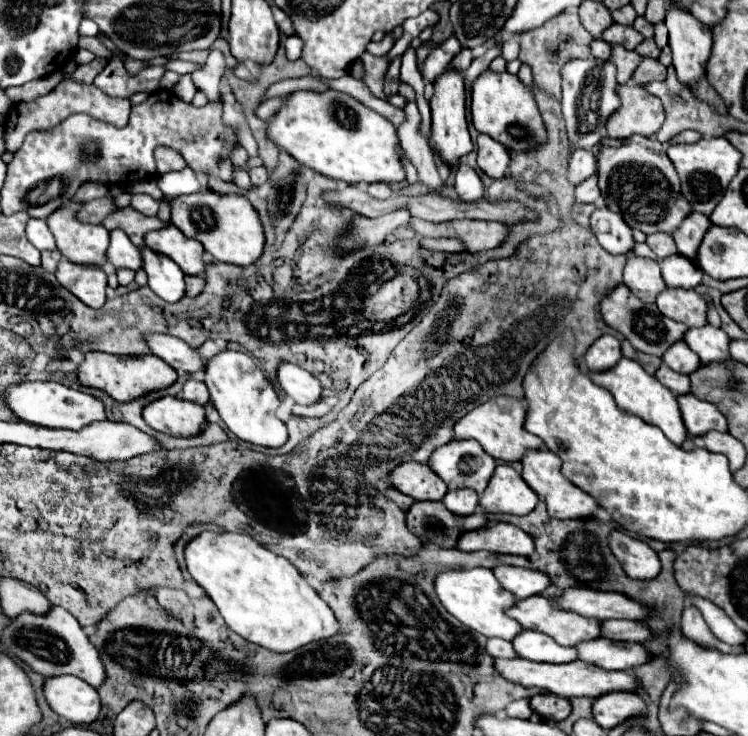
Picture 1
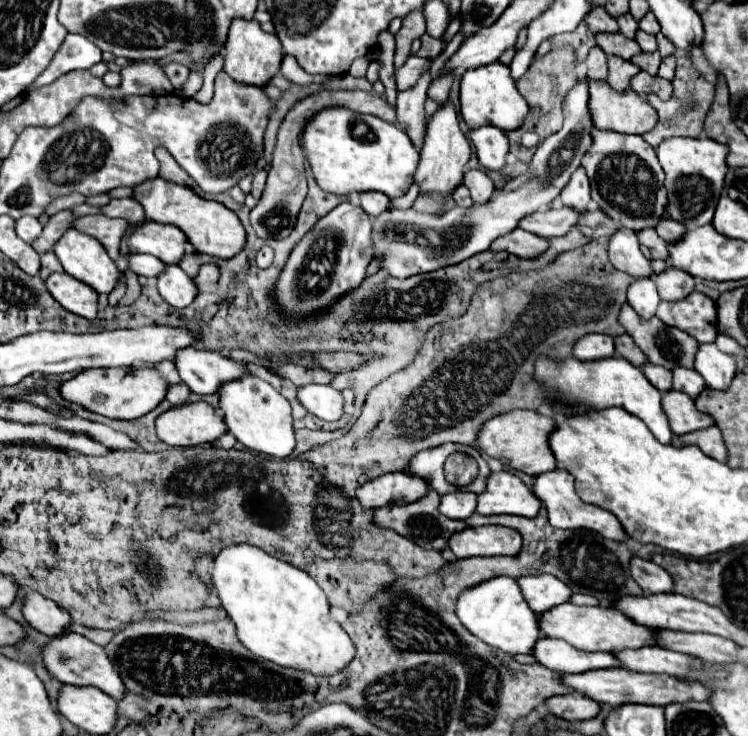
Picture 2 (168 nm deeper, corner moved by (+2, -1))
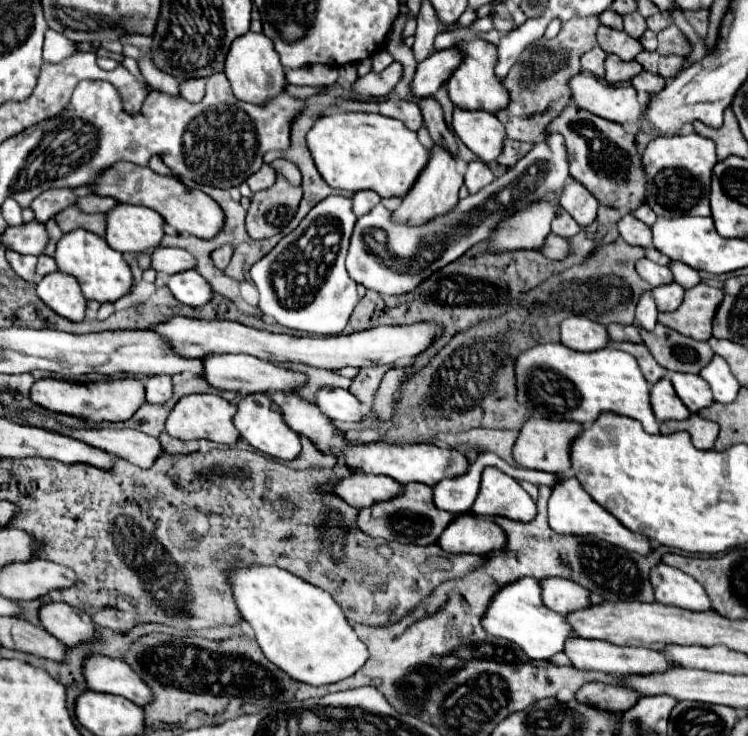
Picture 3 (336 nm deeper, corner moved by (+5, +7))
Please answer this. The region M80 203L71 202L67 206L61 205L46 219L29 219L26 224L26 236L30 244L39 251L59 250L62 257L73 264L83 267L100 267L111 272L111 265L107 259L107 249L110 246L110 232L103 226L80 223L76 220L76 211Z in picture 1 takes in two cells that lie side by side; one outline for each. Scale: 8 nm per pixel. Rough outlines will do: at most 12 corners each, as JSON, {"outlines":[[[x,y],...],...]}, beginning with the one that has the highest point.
{"outlines":[[[80,203],[46,218],[62,257],[111,272],[110,232],[80,223]],[[29,219],[26,236],[39,251],[57,249],[46,219]]]}

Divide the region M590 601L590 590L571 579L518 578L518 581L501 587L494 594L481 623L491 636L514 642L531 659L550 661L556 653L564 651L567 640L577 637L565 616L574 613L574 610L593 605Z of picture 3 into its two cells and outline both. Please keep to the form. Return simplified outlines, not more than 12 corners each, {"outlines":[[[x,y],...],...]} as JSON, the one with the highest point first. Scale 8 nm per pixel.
{"outlines":[[[518,578],[491,598],[481,623],[535,660],[577,637],[546,608],[539,579]],[[571,579],[539,580],[542,602],[560,615],[593,605],[590,590]]]}

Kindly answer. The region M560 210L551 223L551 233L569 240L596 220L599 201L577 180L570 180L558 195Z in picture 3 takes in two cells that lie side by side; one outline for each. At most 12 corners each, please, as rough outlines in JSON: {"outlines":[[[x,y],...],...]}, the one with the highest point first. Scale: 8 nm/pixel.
{"outlines":[[[577,180],[557,201],[582,228],[597,218],[599,201]],[[564,208],[551,223],[551,233],[567,240],[582,229]]]}

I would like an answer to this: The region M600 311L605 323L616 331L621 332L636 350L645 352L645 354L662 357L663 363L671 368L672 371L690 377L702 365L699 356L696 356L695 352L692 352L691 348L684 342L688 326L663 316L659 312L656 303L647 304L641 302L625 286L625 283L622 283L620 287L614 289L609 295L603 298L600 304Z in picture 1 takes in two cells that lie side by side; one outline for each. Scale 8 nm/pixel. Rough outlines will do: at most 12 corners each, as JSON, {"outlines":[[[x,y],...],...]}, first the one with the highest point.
{"outlines":[[[622,283],[601,317],[636,350],[663,357],[688,326]],[[684,341],[670,346],[663,363],[690,377],[702,365]]]}

